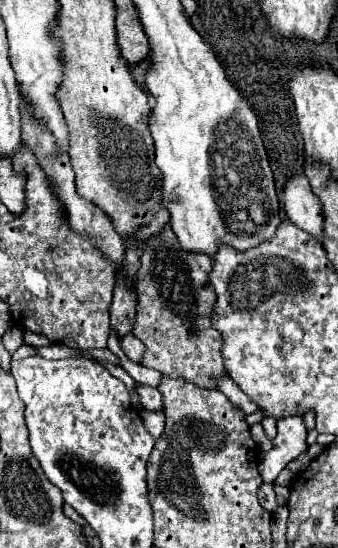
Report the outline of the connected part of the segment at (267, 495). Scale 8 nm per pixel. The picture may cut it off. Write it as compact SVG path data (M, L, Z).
M263 483L261 487L259 487L259 503L261 503L261 507L265 509L265 511L275 511L275 507L277 507L277 501L275 501L275 491L273 491L273 485L269 485L269 483Z

